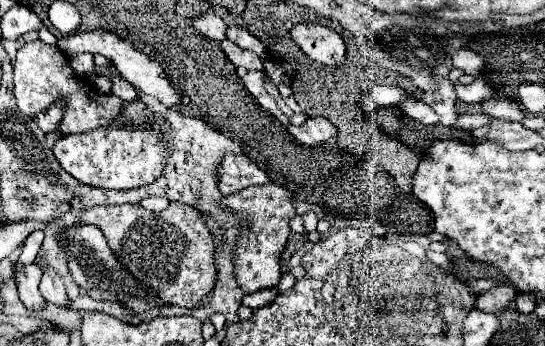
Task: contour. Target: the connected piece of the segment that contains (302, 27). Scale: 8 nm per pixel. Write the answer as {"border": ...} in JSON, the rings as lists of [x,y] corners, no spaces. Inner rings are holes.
{"border":[[[300,22],[292,28],[292,38],[308,58],[320,64],[340,66],[344,62],[344,42],[336,32],[326,26]]]}

